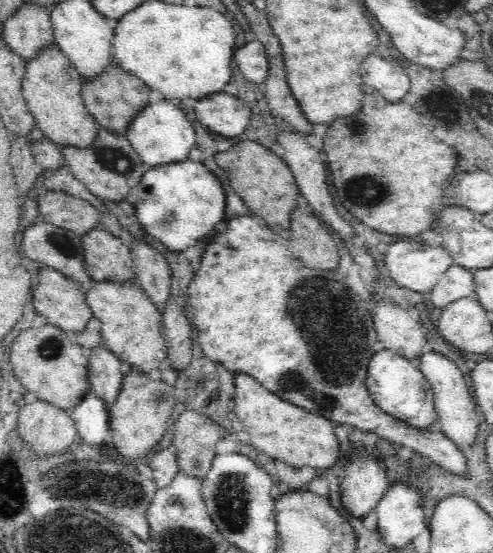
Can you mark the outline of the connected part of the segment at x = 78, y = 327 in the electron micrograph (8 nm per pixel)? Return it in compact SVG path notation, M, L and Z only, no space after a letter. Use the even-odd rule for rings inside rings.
M43 265L40 268L38 284L32 289L31 298L38 315L42 315L50 324L71 335L84 331L88 321L94 317L92 308L86 302L85 293L82 292L81 284L50 266Z

